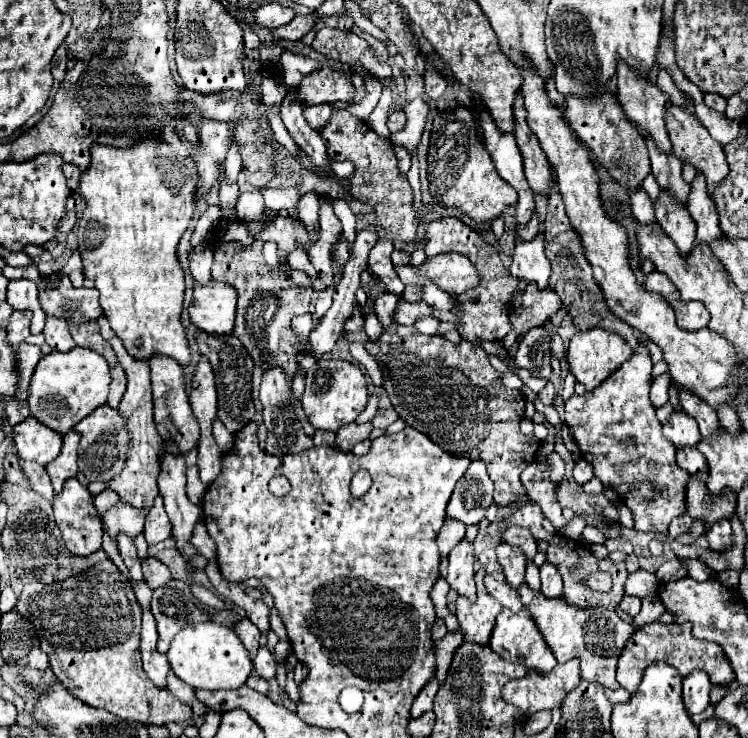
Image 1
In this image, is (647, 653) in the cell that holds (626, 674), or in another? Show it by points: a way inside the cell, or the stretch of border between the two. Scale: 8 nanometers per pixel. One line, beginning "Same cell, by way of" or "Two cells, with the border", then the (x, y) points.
Same cell, by way of (649, 656)

